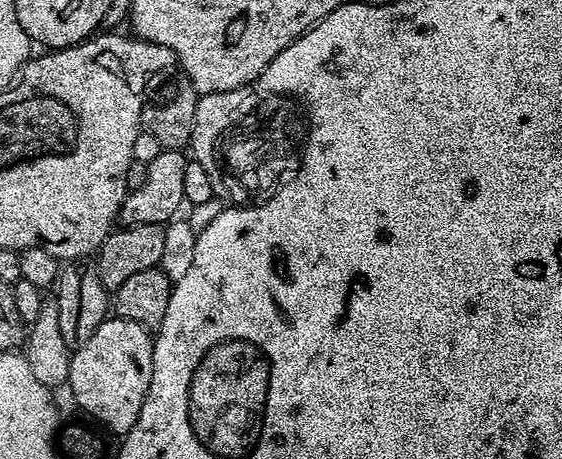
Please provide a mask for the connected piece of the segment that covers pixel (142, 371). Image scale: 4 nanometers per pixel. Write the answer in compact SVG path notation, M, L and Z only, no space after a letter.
M118 317L104 319L85 345L74 348L66 386L71 387L76 405L87 414L84 416L119 437L133 429L137 413L141 413L141 405L145 405L149 393L154 348L152 332L137 325L137 321Z

